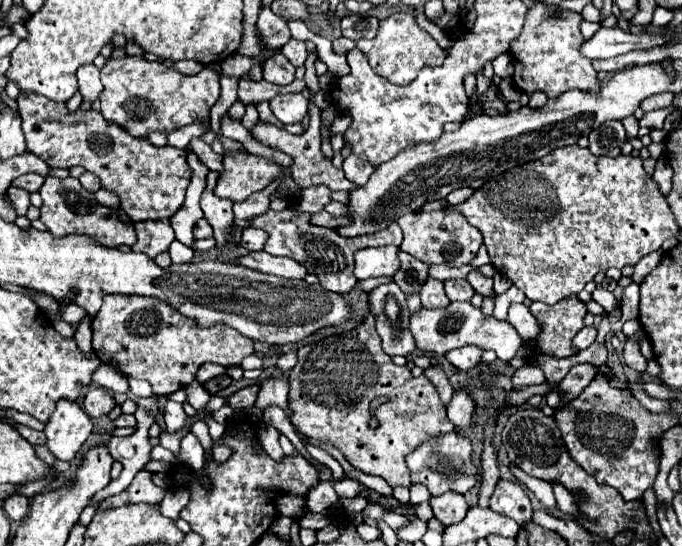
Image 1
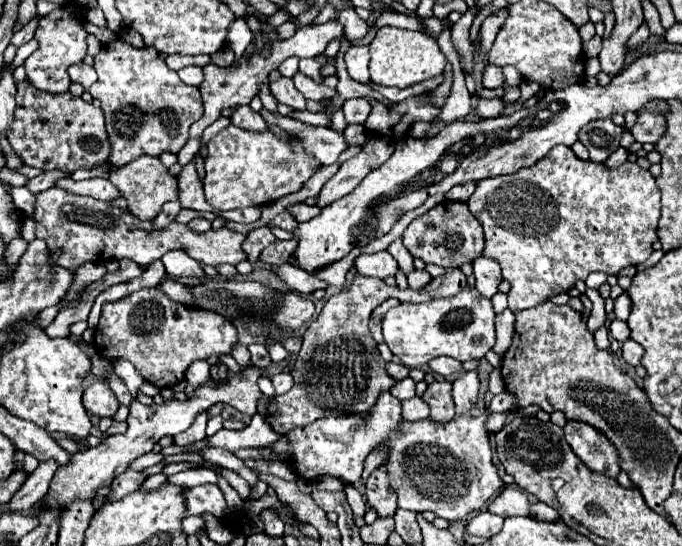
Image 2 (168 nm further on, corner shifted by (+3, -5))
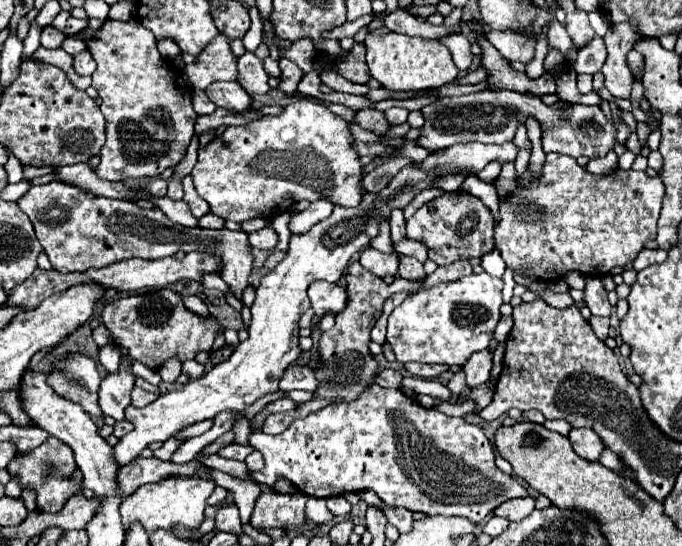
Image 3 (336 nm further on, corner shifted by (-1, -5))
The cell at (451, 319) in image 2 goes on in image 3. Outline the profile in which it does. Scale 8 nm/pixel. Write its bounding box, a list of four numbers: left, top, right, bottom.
[386,271,502,367]

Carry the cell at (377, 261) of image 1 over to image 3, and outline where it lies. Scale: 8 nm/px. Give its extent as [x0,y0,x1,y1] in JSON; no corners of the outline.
[360,247,398,277]

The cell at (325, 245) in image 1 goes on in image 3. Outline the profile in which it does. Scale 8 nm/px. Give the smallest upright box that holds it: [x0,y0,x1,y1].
[404,189,444,219]

